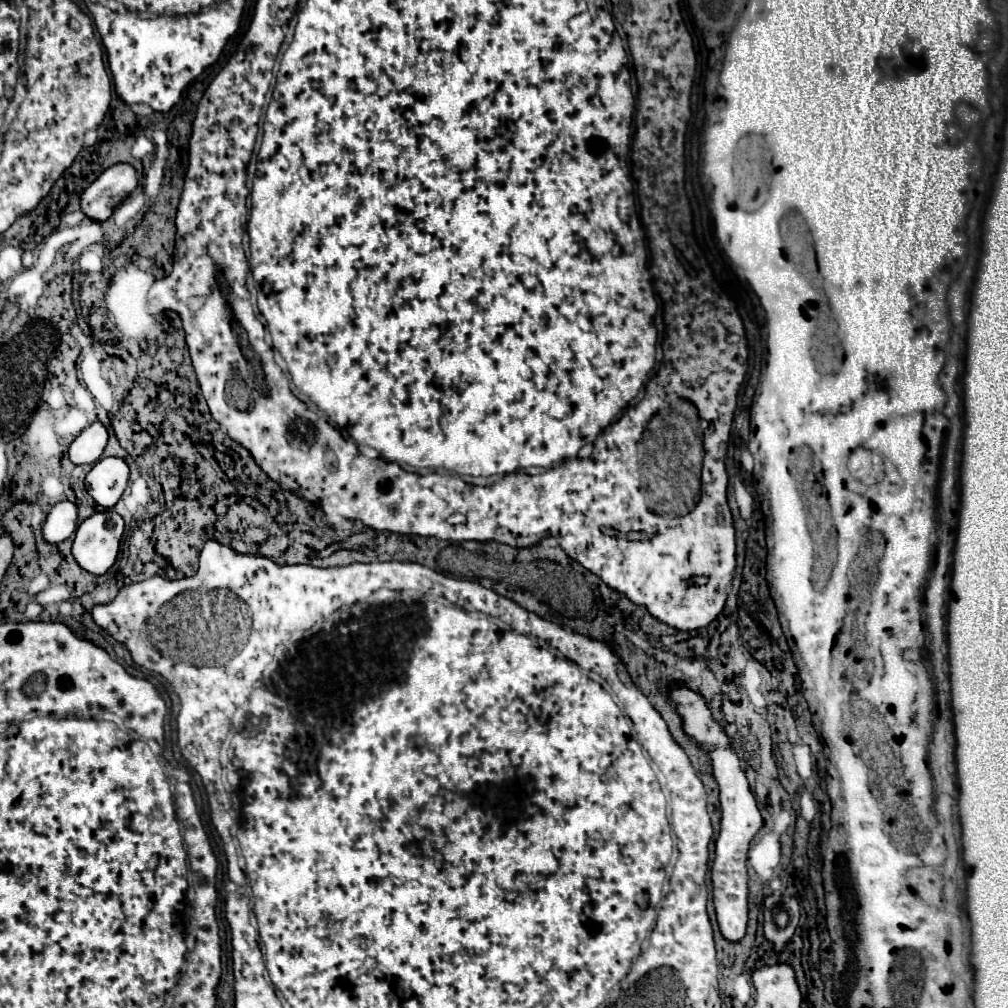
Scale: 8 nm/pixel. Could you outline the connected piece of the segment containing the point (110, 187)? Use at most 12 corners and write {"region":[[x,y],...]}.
{"region":[[129,163],[103,171],[81,195],[89,219],[105,221],[139,185]]}

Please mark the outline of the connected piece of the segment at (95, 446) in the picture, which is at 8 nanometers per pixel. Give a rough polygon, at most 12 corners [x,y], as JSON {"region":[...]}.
{"region":[[103,423],[83,429],[69,447],[75,465],[95,463],[109,439]]}

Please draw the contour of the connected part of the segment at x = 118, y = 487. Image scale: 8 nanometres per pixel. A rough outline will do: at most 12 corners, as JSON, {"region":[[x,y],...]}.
{"region":[[105,457],[85,477],[97,505],[111,509],[123,495],[129,467]]}

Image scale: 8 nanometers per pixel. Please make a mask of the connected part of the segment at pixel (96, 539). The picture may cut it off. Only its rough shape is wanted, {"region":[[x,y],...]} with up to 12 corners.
{"region":[[115,511],[85,519],[73,557],[93,575],[117,559],[123,519]]}

